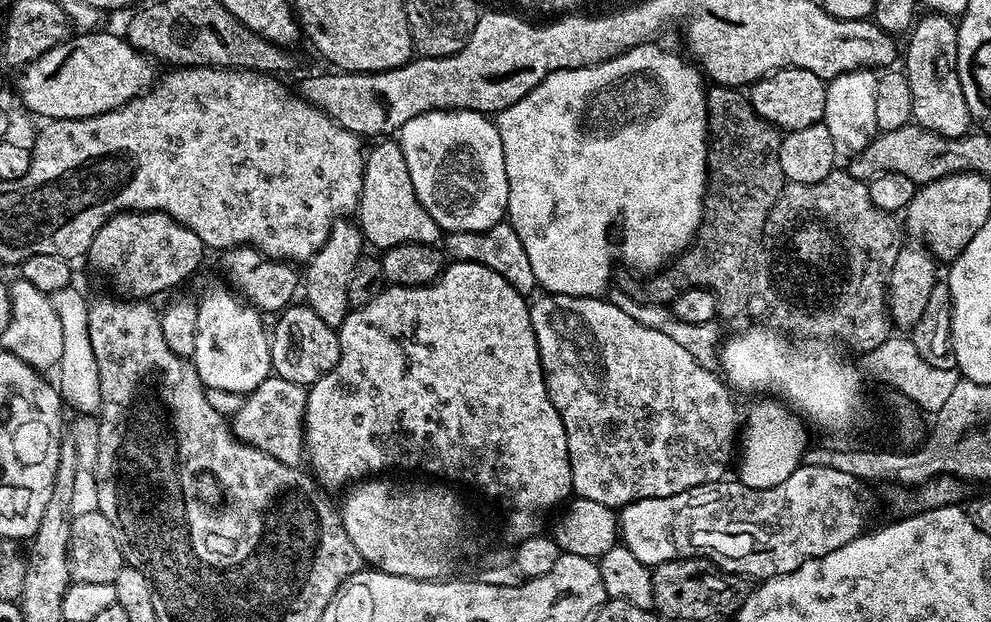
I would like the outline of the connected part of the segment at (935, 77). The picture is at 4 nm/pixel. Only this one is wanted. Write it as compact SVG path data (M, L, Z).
M924 14L917 19L908 40L908 53L903 53L902 71L908 77L912 99L912 119L921 128L940 136L965 136L974 121L966 106L966 94L962 94L962 82L958 78L957 25L943 14Z

